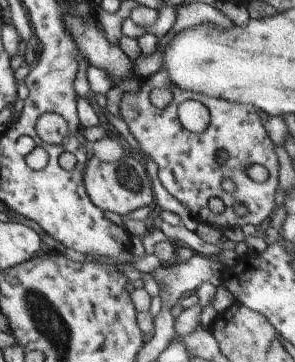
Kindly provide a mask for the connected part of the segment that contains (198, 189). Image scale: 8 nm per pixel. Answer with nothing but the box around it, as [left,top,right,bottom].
[120,68,278,229]

